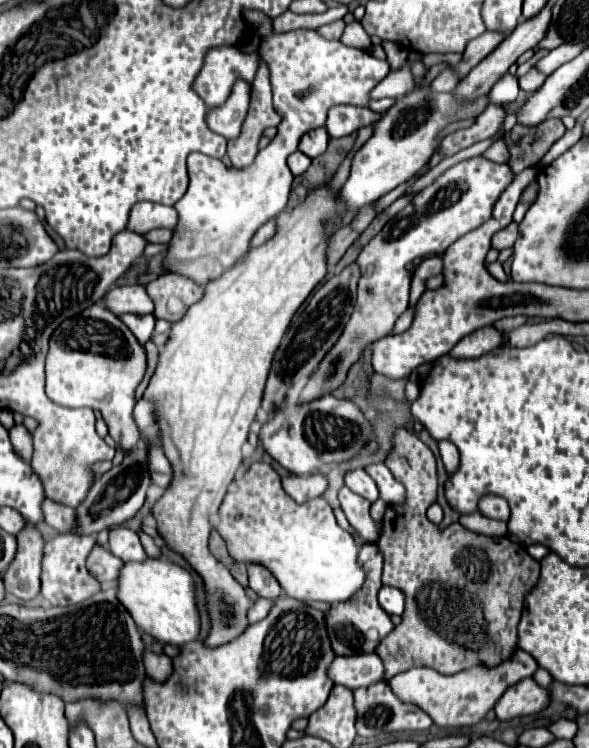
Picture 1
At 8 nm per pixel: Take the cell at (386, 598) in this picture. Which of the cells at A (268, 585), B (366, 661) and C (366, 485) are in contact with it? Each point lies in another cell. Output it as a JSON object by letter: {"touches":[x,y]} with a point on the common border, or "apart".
{"A":"apart","B":"apart","C":"apart"}

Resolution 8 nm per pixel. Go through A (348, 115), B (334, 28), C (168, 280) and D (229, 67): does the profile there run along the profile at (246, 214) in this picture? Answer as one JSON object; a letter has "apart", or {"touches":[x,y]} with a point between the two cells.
{"A":{"touches":[343,104]},"B":{"touches":[325,37]},"C":{"touches":[187,276]},"D":{"touches":[260,54]}}

